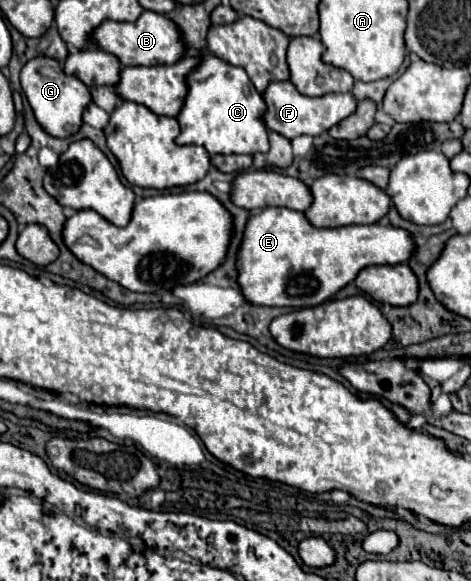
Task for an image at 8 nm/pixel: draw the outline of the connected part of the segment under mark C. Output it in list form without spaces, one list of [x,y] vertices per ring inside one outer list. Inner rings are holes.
[[[200,51],[200,63],[190,73],[192,83],[188,83],[188,93],[176,121],[180,125],[180,135],[176,145],[202,145],[210,155],[230,155],[230,153],[266,153],[268,151],[268,129],[262,123],[262,113],[266,109],[262,95],[252,87],[246,71],[224,63],[212,51]]]

